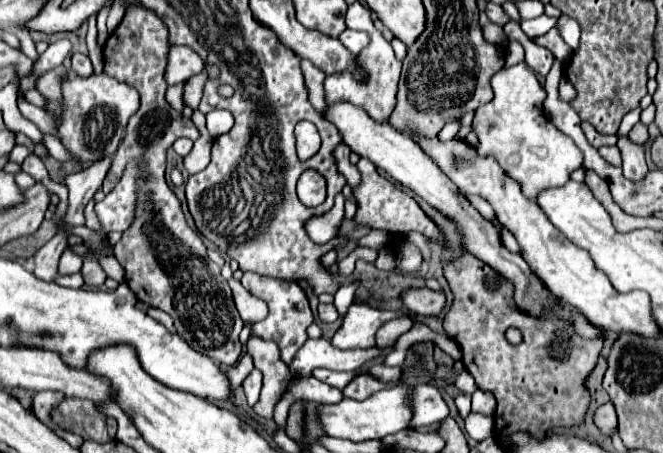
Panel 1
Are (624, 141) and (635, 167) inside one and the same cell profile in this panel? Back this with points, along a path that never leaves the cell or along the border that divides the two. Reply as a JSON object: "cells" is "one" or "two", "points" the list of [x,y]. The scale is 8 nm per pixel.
{"cells":"one","points":[[632,154]]}

